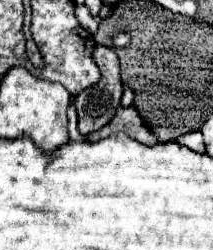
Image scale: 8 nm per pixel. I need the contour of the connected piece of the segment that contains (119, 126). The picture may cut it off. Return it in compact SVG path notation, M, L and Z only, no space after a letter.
M123 106L117 108L115 118L113 118L105 128L89 134L87 140L97 142L97 140L107 138L107 136L117 134L117 132L125 132L125 134L129 134L131 138L135 138L135 140L139 140L139 142L143 142L143 144L147 144L147 146L155 146L155 144L159 142L157 136L153 136L153 132L149 132L149 128L145 128L145 122L141 120L139 112L137 112L133 106L129 106L129 108L123 108Z

